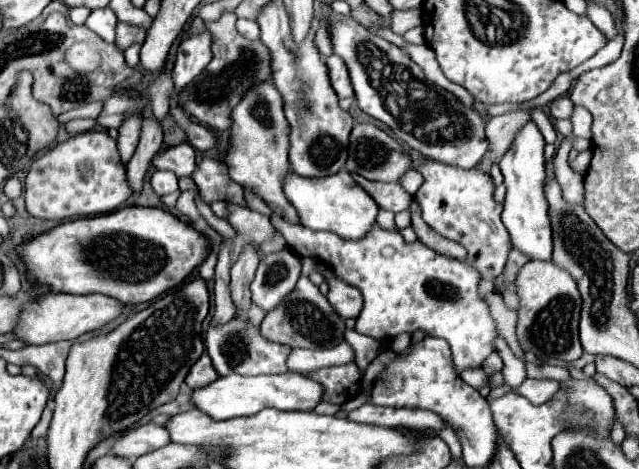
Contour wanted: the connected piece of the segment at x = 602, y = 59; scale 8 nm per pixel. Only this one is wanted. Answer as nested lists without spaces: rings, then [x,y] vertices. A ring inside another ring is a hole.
[[[617,34],[615,40],[609,40],[595,56],[591,56],[587,62],[583,62],[581,66],[575,68],[577,74],[583,74],[587,70],[593,70],[593,68],[601,68],[601,66],[607,66],[611,62],[615,62],[621,54],[621,48],[623,48],[623,36]]]

